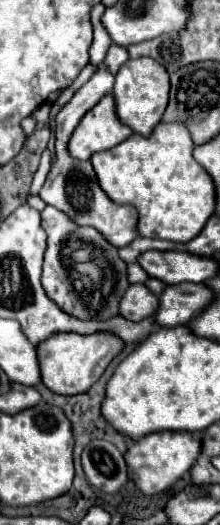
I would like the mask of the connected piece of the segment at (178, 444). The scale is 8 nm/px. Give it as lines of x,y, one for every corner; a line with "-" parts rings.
149,434
149,438
141,438
141,442
129,442
125,460
133,470
131,478
135,480
135,484
145,494
157,494
185,476
197,460
199,452
201,438
195,434

